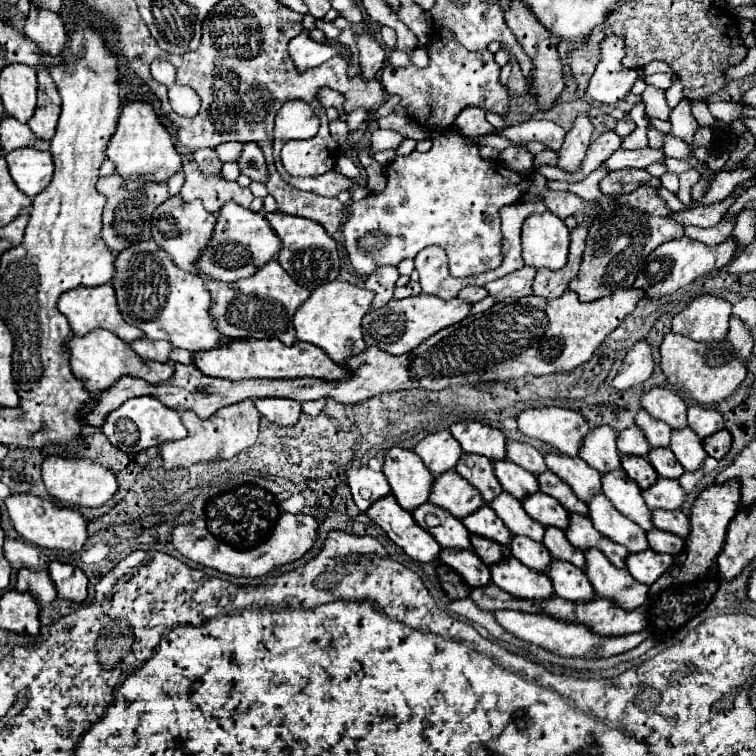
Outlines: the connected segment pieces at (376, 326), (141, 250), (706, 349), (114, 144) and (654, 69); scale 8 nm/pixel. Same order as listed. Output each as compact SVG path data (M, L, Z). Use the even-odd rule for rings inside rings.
M409 281L405 287L395 289L395 297L397 299L391 299L385 307L373 309L363 317L365 343L375 345L381 351L387 351L391 355L403 355L403 353L413 351L421 341L425 341L427 337L435 335L437 331L441 331L445 327L451 327L451 325L463 321L471 311L471 303L467 303L467 301L461 301L461 299L443 301L435 295L421 293L419 283L415 283L415 281ZM409 295L415 295L415 297L409 297Z
M153 239L133 243L117 255L111 285L123 319L139 327L149 339L165 339L191 353L219 345L221 333L217 333L209 317L211 299L205 281L197 273L179 269Z
M667 333L661 343L661 369L667 375L667 383L689 393L697 403L711 405L729 397L747 375L747 367L737 359L731 343L725 341L693 341L689 337Z
M129 101L119 117L117 131L107 145L107 157L117 165L117 173L125 179L163 181L181 169L181 155L177 153L169 131L159 121L155 109L147 101Z
M651 61L647 67L639 69L639 75L651 75L651 73L659 73L659 71L663 71L663 73L671 73L673 79L677 79L675 71L673 71L667 63L663 63L663 61Z

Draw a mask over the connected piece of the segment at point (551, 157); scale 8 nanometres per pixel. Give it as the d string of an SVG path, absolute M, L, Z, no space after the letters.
M545 147L541 153L535 155L535 169L539 165L555 165L555 163L557 163L557 153L553 149L547 149Z

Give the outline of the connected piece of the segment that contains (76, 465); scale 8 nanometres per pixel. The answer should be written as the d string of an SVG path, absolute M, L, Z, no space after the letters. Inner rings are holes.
M47 455L43 465L41 465L41 473L43 473L43 483L47 487L47 491L57 497L61 503L65 505L83 505L83 507L99 507L105 501L109 501L115 491L117 491L117 481L111 469L93 463L87 457L61 457L61 455Z

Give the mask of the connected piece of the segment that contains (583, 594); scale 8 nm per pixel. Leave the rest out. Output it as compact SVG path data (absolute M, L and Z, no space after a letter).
M551 559L549 571L547 571L555 595L569 599L569 601L591 601L595 597L593 585L589 585L589 579L585 577L585 571L577 569L569 561L557 561Z

